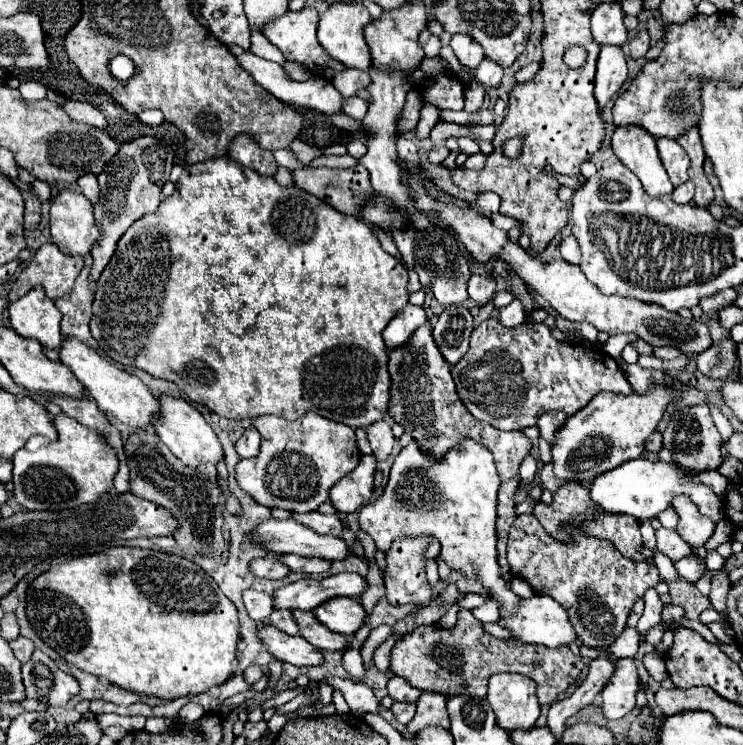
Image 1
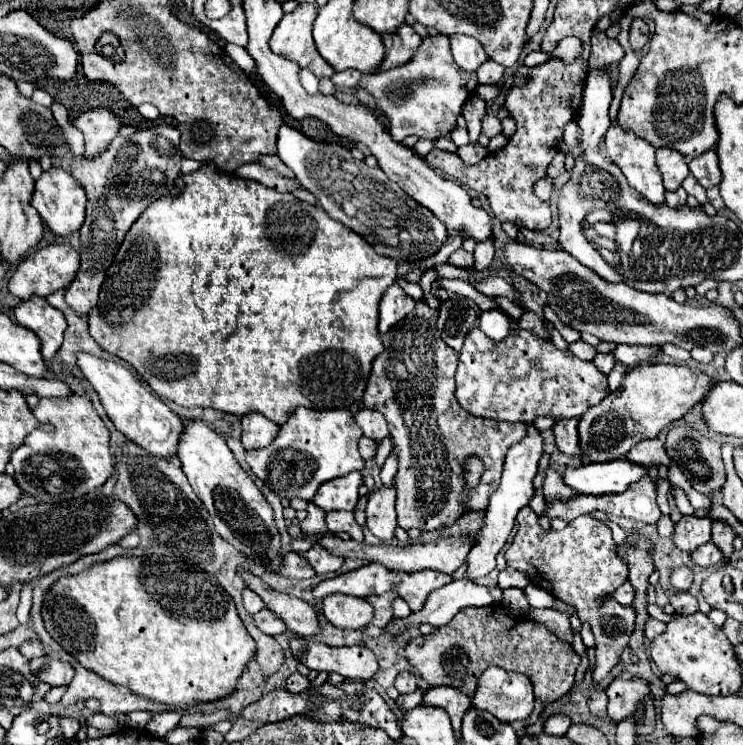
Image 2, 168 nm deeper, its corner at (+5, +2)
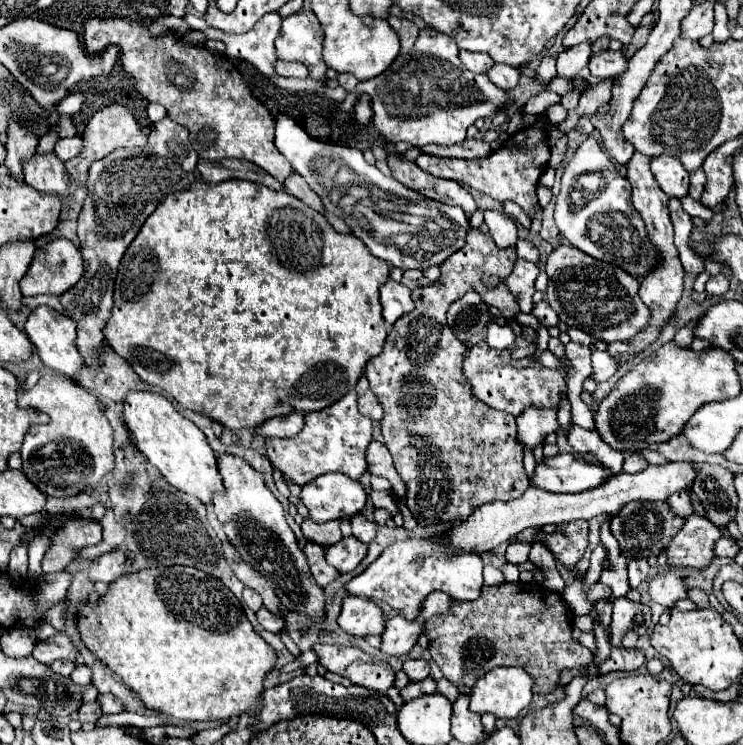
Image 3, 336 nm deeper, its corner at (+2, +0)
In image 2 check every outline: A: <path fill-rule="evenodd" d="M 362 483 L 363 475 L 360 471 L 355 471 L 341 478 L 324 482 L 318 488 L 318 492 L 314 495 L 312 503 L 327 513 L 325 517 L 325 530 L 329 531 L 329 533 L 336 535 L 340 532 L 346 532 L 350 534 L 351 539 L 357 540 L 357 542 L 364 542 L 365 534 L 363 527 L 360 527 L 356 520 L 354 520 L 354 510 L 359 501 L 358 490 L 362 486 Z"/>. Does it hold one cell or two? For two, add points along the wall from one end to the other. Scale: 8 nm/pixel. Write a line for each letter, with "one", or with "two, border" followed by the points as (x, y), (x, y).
A: two, border (353, 511), (339, 509), (326, 512)

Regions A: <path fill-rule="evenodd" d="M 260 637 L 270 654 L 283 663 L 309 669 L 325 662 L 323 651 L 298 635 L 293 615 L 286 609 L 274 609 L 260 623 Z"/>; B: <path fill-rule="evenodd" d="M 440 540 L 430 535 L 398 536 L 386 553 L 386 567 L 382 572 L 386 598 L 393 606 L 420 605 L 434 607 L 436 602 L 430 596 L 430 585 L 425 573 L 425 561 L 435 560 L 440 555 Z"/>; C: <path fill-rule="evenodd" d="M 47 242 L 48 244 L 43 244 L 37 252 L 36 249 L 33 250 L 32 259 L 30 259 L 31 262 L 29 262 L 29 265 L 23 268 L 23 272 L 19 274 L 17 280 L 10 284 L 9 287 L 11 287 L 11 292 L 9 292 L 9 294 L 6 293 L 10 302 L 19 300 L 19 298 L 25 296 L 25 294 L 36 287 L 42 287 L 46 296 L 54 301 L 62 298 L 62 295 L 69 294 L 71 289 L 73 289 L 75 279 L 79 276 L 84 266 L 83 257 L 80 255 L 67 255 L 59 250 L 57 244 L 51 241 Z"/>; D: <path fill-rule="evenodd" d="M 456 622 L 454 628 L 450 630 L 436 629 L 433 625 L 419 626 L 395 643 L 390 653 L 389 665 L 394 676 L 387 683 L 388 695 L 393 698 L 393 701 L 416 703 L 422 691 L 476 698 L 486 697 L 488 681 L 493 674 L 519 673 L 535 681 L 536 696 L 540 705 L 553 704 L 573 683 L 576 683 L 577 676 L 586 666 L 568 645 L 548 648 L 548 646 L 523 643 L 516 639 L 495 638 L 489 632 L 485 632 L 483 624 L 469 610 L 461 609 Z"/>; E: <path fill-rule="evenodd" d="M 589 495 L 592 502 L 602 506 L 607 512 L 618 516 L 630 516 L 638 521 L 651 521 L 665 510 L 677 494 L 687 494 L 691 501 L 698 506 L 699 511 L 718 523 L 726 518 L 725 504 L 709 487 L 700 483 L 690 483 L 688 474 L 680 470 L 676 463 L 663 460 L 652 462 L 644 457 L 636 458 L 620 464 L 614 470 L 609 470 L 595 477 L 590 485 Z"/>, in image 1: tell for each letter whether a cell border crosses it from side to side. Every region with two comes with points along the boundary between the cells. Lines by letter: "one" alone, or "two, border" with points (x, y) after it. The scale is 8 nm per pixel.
A: two, border (262, 626), (269, 624), (284, 633), (297, 635)
B: one
C: one
D: two, border (394, 675), (401, 675), (422, 690)
E: one

